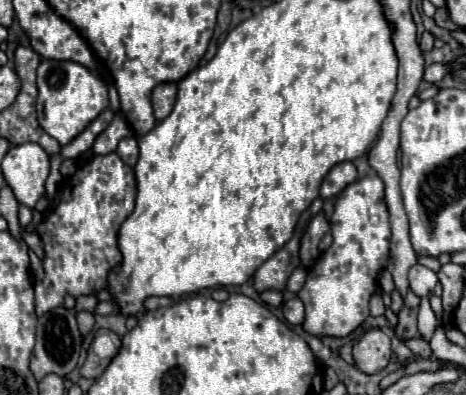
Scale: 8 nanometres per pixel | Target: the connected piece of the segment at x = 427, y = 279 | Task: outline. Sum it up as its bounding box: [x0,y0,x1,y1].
[408,264,438,298]

